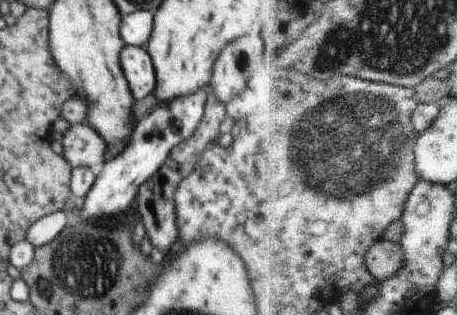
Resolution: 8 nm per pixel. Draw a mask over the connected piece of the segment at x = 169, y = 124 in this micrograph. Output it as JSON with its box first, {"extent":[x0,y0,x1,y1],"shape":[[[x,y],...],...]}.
{"extent":[78,89,208,220],"shape":[[[204,89],[191,96],[177,97],[164,104],[158,102],[148,119],[140,121],[138,127],[134,126],[130,145],[125,146],[112,159],[104,161],[104,169],[96,176],[94,185],[80,202],[78,213],[82,220],[90,217],[116,217],[120,213],[126,213],[136,198],[138,187],[144,181],[146,184],[152,181],[150,177],[168,159],[171,149],[193,136],[204,117],[208,96],[208,90]]]}

